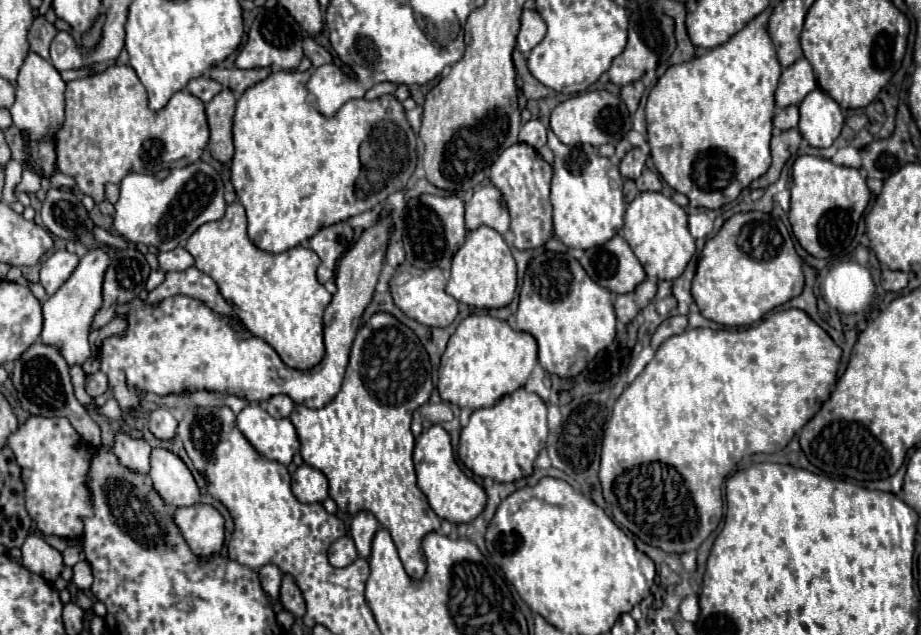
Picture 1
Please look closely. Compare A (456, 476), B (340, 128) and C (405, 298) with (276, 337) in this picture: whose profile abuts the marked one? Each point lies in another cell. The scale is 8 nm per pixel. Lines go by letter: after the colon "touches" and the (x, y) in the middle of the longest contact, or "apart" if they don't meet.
A: apart
B: touches (257, 245)
C: apart

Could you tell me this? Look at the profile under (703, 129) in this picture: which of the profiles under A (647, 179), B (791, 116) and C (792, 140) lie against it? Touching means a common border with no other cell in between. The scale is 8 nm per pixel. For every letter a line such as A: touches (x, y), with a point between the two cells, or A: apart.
A: touches (661, 178)
B: touches (772, 120)
C: touches (770, 162)

